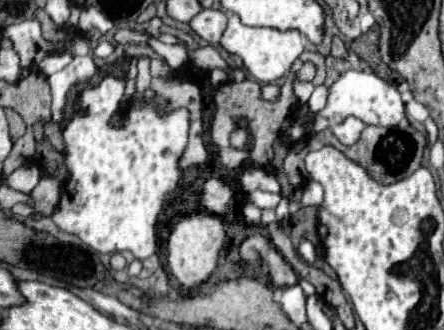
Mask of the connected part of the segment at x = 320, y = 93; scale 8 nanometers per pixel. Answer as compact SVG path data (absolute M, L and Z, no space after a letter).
M323 84L323 86L317 86L315 88L315 92L311 94L311 98L309 98L309 108L313 110L313 112L319 112L321 108L325 108L325 100L327 100L327 96L329 96L329 88Z

